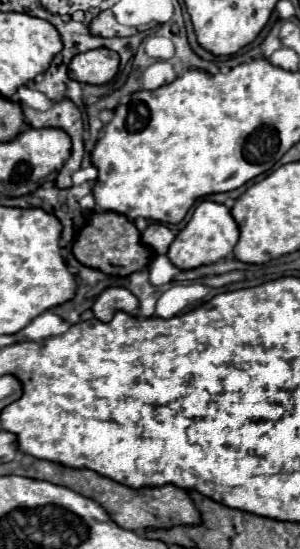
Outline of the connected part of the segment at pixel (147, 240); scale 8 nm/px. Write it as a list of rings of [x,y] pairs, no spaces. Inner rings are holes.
[[[151,223],[145,231],[143,231],[143,243],[147,245],[147,247],[151,247],[151,251],[155,253],[155,255],[163,255],[163,253],[167,253],[167,249],[169,249],[169,245],[173,243],[173,239],[175,239],[175,233],[169,229],[169,227],[165,227],[165,225],[161,225],[161,223]]]

